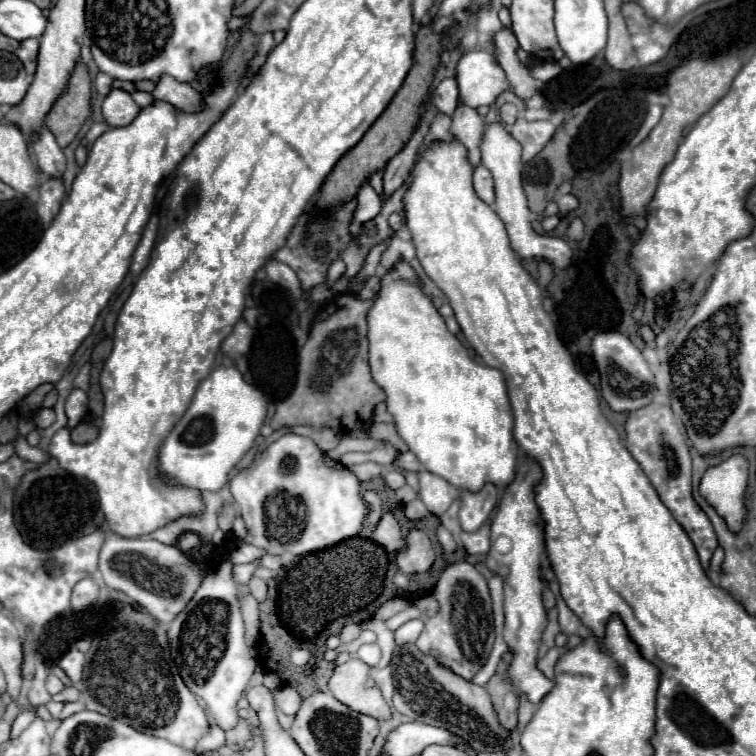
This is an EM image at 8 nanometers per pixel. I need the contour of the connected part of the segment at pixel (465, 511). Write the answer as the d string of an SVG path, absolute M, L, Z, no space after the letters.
M484 486L478 494L462 490L462 506L460 506L460 526L464 532L476 532L488 520L492 508L496 506L498 490L496 486Z

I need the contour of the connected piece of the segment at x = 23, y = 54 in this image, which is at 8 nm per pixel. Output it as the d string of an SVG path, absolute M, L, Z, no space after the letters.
M30 38L30 40L24 40L20 44L20 48L16 50L16 56L22 60L24 68L28 74L34 74L36 72L36 58L38 58L38 46L40 42L36 38Z

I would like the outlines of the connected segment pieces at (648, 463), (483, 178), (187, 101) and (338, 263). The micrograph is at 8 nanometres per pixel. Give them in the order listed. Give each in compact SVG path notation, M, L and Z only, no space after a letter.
M650 402L648 406L630 412L626 420L626 440L624 442L630 454L634 456L634 460L642 466L652 486L656 488L660 500L668 506L668 510L672 510L672 516L688 532L690 540L694 540L694 544L698 546L700 558L706 562L714 552L714 544L710 544L710 536L716 536L716 534L714 534L714 528L708 516L702 512L702 508L692 498L690 448L686 444L684 432L680 424L676 422L670 406Z
M482 164L474 168L474 190L478 194L480 200L484 200L486 204L494 202L494 180L490 178L490 170L486 170Z
M170 76L160 78L152 96L154 96L154 100L168 102L182 112L202 112L204 110L202 94L196 88L192 88L190 84L180 84L178 80L174 80Z
M334 260L332 264L330 264L328 269L328 280L331 281L331 285L337 281L345 272L346 266L342 260Z

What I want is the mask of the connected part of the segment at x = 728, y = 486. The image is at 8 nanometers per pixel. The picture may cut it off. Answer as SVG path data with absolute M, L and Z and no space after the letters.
M734 454L716 468L708 468L700 482L700 494L726 520L728 528L740 530L744 520L744 488L748 480L748 462Z

